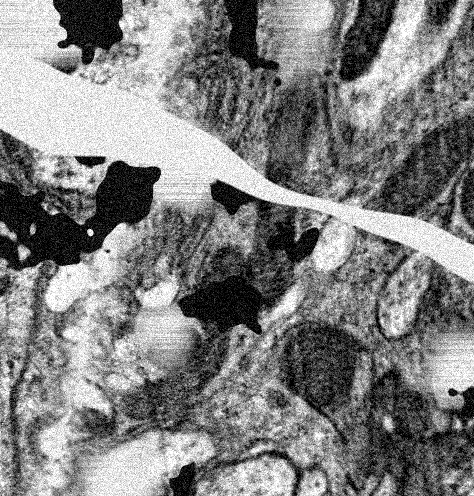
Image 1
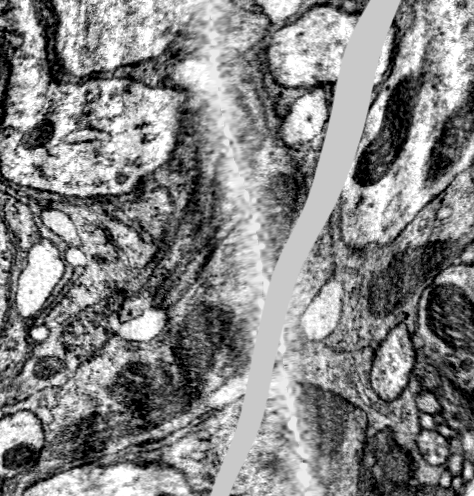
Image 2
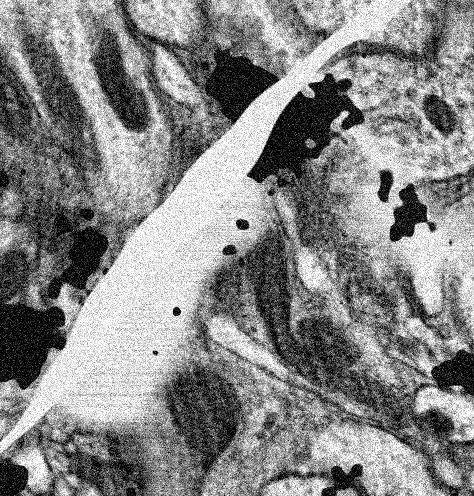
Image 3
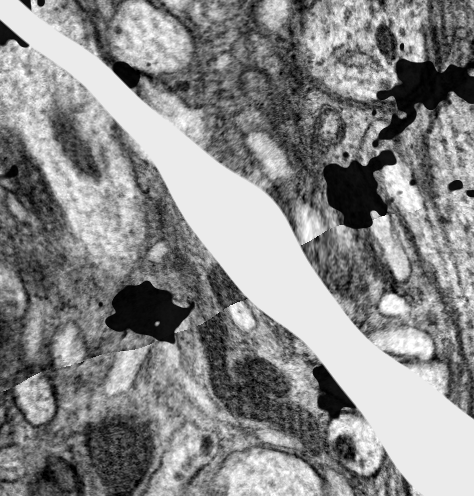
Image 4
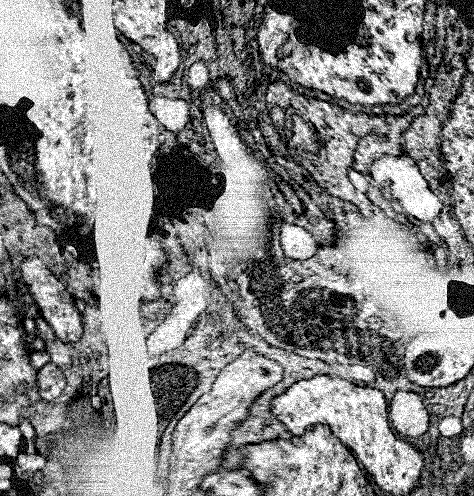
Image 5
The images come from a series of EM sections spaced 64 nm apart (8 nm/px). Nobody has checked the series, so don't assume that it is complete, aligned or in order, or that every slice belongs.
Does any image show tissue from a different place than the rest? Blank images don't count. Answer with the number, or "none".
none

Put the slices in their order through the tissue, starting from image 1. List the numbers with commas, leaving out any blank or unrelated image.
1, 2, 3, 4, 5

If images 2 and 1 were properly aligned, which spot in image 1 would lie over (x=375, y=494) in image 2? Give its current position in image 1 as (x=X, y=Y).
(x=391, y=450)

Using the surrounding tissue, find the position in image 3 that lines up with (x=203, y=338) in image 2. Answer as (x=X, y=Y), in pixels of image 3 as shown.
(x=264, y=282)

